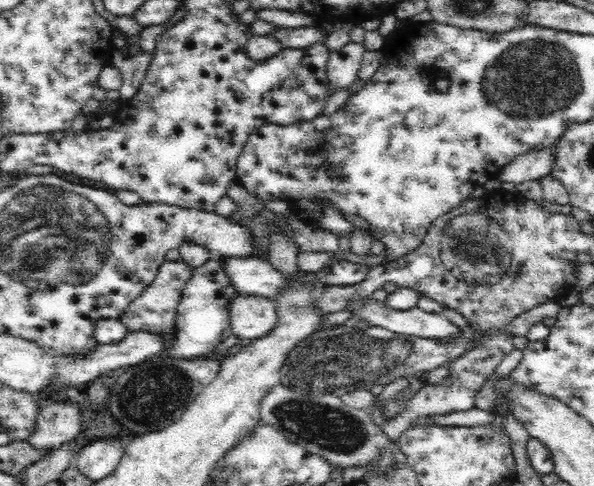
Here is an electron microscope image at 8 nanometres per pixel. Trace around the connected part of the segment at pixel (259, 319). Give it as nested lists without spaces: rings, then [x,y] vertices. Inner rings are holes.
[[[234,295],[229,298],[229,331],[240,340],[254,340],[266,334],[275,323],[273,302],[258,295]]]

